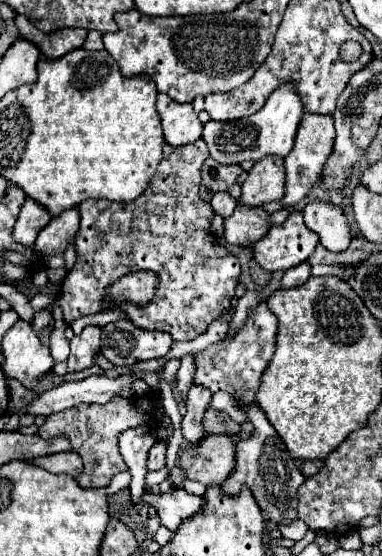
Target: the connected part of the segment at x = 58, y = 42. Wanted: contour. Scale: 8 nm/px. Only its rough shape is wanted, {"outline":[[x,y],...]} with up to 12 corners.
{"outline":[[16,16],[22,38],[46,58],[62,58],[80,48],[84,28],[44,34],[24,16]]}

